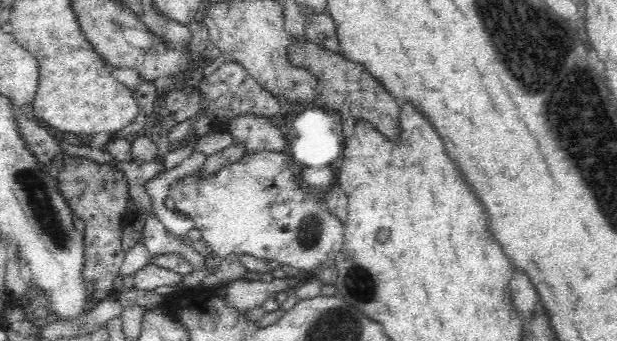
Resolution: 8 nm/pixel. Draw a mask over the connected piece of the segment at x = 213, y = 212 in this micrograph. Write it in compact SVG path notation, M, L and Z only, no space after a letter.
M289 151L283 152L253 152L244 155L237 162L222 166L215 174L206 174L201 167L191 171L191 174L175 180L169 186L169 196L176 204L176 210L188 215L195 223L195 228L200 230L201 238L205 240L213 260L208 259L208 270L194 268L189 276L183 276L185 287L197 288L207 276L207 271L215 272L221 260L230 254L249 255L261 262L279 262L283 266L293 266L301 270L313 270L325 266L340 254L344 244L345 224L339 217L333 215L326 207L321 197L321 189L306 187L300 178L295 178L297 164L295 164Z

